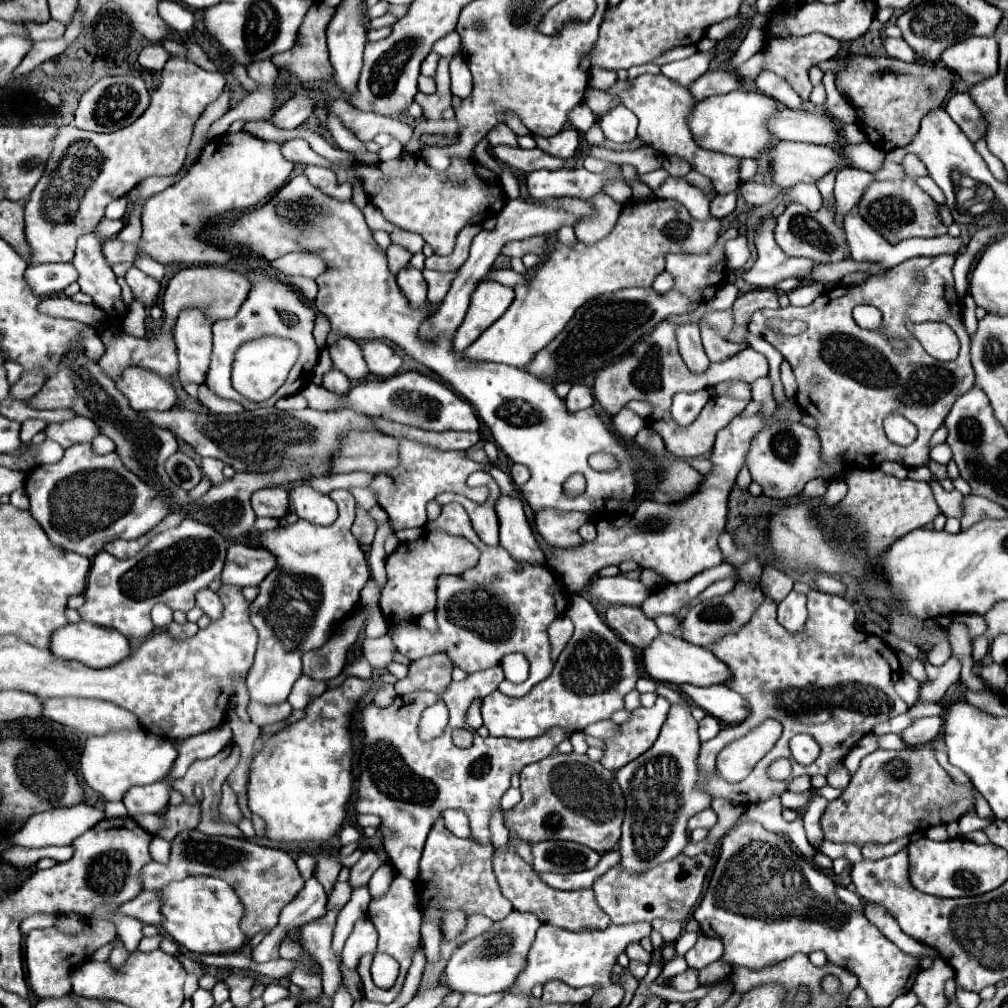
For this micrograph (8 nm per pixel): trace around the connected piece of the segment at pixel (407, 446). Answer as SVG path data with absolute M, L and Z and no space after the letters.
M400 441L400 465L392 471L378 473L372 481L372 491L378 497L378 505L388 513L396 531L406 527L426 525L426 505L440 493L464 493L466 479L474 471L488 471L490 463L470 461L462 451L436 451L414 441Z

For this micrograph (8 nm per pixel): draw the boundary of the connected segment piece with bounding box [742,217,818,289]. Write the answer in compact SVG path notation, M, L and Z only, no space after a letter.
M764 217L762 223L754 229L758 259L748 273L742 273L742 277L748 283L754 283L758 287L770 287L770 289L776 283L790 277L806 279L818 263L804 257L788 257L776 245L772 231L774 231L774 217Z

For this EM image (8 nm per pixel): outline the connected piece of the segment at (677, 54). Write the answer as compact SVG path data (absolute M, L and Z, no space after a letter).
M682 45L682 47L674 47L670 51L664 51L658 59L654 59L656 65L664 65L664 63L672 63L672 61L678 61L678 59L686 59L690 55L694 55L698 49L696 45Z

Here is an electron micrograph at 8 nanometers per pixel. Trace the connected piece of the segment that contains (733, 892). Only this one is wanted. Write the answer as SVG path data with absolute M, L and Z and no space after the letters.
M744 819L724 835L706 897L694 911L694 919L699 923L702 934L711 937L712 929L713 936L720 939L724 946L722 961L730 967L750 967L760 971L792 957L794 953L810 955L812 951L824 951L832 963L858 977L858 985L870 997L870 1007L888 1007L898 995L911 990L913 976L920 969L919 961L902 953L890 939L886 939L880 929L864 917L864 911L856 911L846 903L840 905L840 899L834 893L834 883L824 875L824 871L798 855L782 835L770 833L750 819Z

